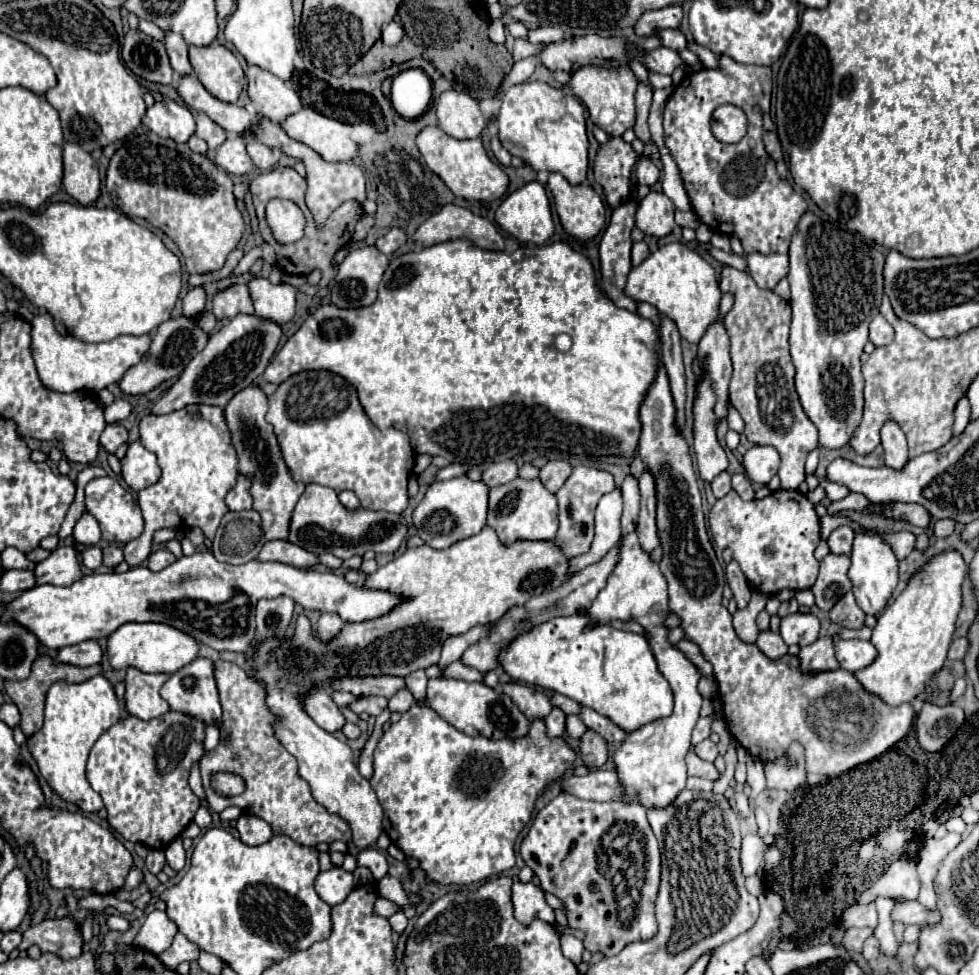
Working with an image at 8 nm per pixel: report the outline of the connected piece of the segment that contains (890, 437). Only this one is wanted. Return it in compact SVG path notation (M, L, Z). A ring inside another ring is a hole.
M889 419L881 429L881 445L885 449L885 465L893 469L901 469L907 463L907 441L901 427Z

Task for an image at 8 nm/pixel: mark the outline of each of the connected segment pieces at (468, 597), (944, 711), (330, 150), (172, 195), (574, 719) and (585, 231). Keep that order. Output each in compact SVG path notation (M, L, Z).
M483 527L481 533L467 537L463 541L453 543L447 549L407 549L403 555L399 555L395 561L379 567L373 575L367 577L365 587L371 589L387 589L393 593L403 595L407 601L395 607L391 613L363 623L345 623L341 633L329 641L321 643L317 637L313 637L311 623L307 617L297 619L295 635L291 639L263 639L253 641L253 653L251 659L257 665L257 679L267 683L267 707L281 717L281 721L275 723L275 737L283 743L283 747L297 759L299 763L299 775L309 783L311 793L317 803L321 803L327 811L343 817L353 833L353 843L357 849L367 849L377 843L377 837L381 835L381 819L383 809L377 801L377 795L369 781L359 775L357 765L353 761L351 747L327 733L325 729L317 727L317 723L303 711L299 703L299 695L313 685L327 685L335 677L343 675L397 675L405 677L407 673L415 669L425 669L439 661L441 645L449 635L459 635L469 631L473 625L483 623L495 623L499 621L511 607L527 603L527 599L541 595L543 591L553 591L555 587L561 587L569 579L569 559L555 547L555 541L525 541L519 539L519 543L499 543L499 537L491 527Z
M923 703L915 721L917 741L925 751L941 751L959 731L963 721L963 711L957 705L935 707L931 703Z
M301 107L281 123L283 131L313 151L325 161L349 161L357 155L357 143L351 139L351 125L325 117L311 107Z
M153 131L129 135L113 153L105 187L121 213L145 219L177 243L191 275L221 269L243 235L243 217L237 211L227 171L219 169L207 155L191 151L187 143L163 139Z
M567 715L567 733L569 733L569 737L579 739L583 735L583 731L587 731L587 727L579 719L579 715Z
M549 173L555 209L563 229L577 239L595 237L605 225L605 203L591 185L571 185L559 173Z

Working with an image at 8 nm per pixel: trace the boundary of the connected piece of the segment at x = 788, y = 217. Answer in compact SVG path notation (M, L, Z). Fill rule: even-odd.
M721 55L717 69L701 69L685 75L685 79L669 97L663 113L665 145L669 147L673 159L677 161L693 211L697 213L699 221L705 223L713 233L727 233L727 235L739 237L747 255L751 251L761 255L787 253L795 227L803 217L803 213L807 211L807 201L803 199L803 195L799 195L787 181L779 179L775 171L775 161L767 155L763 147L763 115L769 113L771 87L773 87L771 67L743 65L733 61L727 55ZM725 103L731 103L743 109L749 121L745 137L739 143L731 143L731 145L721 143L711 131L711 115L719 105L725 105Z

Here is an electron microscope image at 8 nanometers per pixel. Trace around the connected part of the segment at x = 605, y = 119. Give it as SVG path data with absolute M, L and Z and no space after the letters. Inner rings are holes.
M583 67L571 75L569 87L571 91L583 101L589 111L591 121L601 127L611 137L621 137L627 129L635 125L635 91L637 91L637 77L631 67L621 67L617 71L599 69L599 67Z

